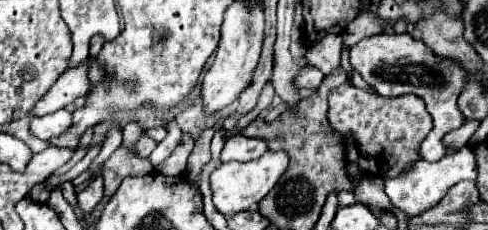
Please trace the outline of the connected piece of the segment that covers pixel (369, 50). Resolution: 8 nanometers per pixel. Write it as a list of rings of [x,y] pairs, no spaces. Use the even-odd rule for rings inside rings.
[[[378,33],[368,39],[362,39],[350,49],[350,65],[380,95],[400,97],[404,93],[406,95],[414,93],[426,103],[426,109],[432,115],[433,129],[423,141],[420,155],[424,161],[432,163],[440,161],[446,155],[442,137],[448,131],[462,127],[464,123],[464,117],[460,115],[460,109],[456,105],[458,95],[466,83],[466,73],[462,71],[462,67],[452,59],[436,57],[434,53],[428,51],[428,47],[422,41],[412,39],[408,33],[402,35]]]

